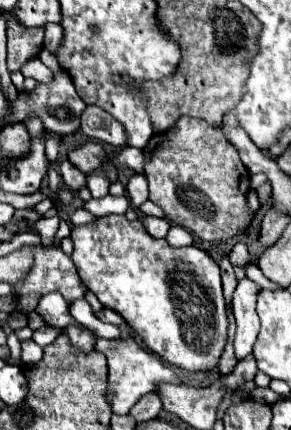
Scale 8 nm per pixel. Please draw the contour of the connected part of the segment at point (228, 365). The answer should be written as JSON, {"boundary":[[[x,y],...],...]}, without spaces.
{"boundary":[[[228,312],[228,318],[230,318],[228,344],[226,344],[226,348],[224,348],[224,354],[222,354],[222,358],[220,358],[220,366],[218,366],[218,370],[220,370],[220,378],[222,378],[222,376],[228,376],[228,374],[234,370],[234,366],[236,366],[236,356],[234,356],[234,332],[236,332],[236,322],[234,322],[232,312]]]}

